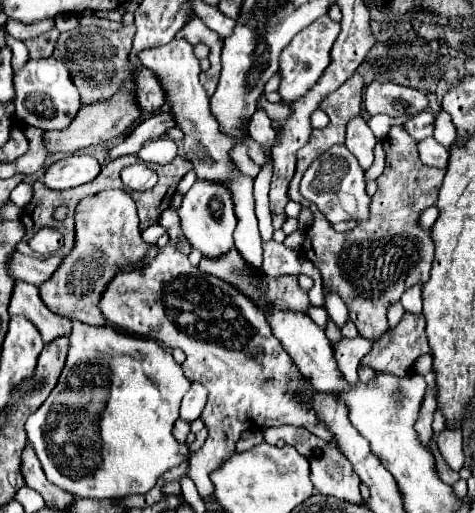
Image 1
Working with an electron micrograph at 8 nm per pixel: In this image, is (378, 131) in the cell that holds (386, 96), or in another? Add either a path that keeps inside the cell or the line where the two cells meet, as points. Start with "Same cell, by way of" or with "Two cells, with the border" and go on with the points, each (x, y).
Two cells, with the border (371, 116), (383, 114), (396, 119), (401, 118), (401, 116), (403, 115), (411, 116)

